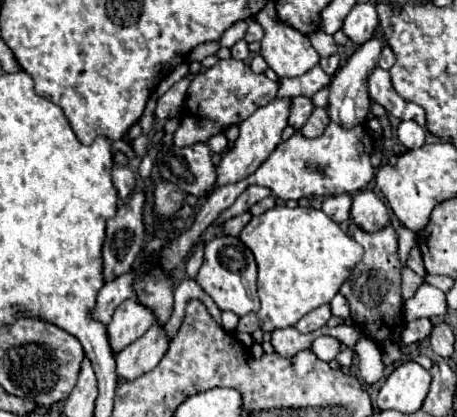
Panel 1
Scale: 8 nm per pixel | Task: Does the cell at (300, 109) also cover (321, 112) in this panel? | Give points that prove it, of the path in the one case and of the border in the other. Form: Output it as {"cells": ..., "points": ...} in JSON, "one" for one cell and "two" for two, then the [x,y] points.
{"cells":"two","points":[[298,131],[307,122],[307,119],[311,116],[311,113],[316,108]]}

